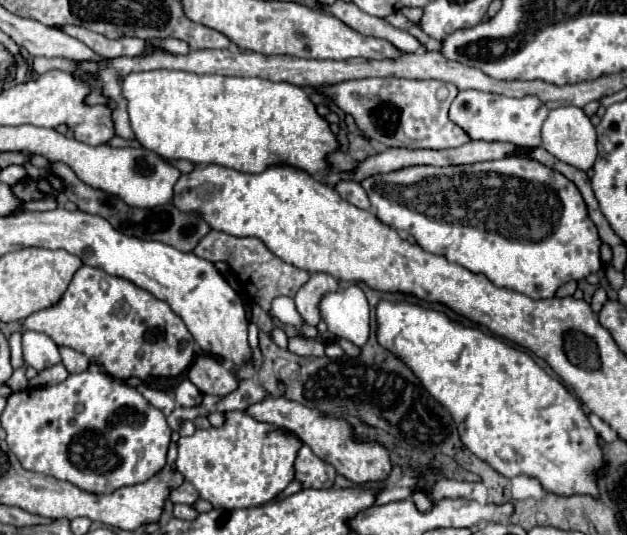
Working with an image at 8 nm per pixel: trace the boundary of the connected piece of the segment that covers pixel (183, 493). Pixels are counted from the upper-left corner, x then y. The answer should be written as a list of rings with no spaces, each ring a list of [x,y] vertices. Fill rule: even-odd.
[[[183,482],[175,492],[171,492],[173,504],[195,504],[199,500],[199,494],[191,482]]]

